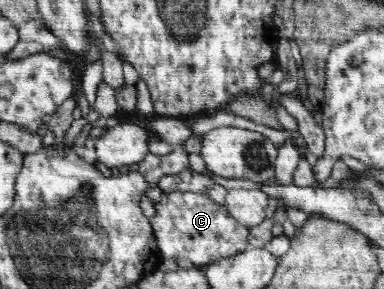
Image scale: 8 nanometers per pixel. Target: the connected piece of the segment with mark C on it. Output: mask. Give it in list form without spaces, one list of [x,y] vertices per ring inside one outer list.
[[[188,191],[163,193],[159,203],[154,203],[156,216],[150,220],[152,234],[163,257],[186,257],[194,266],[206,267],[222,258],[229,258],[252,247],[249,242],[249,229],[230,216],[225,206],[217,204],[207,194]]]

